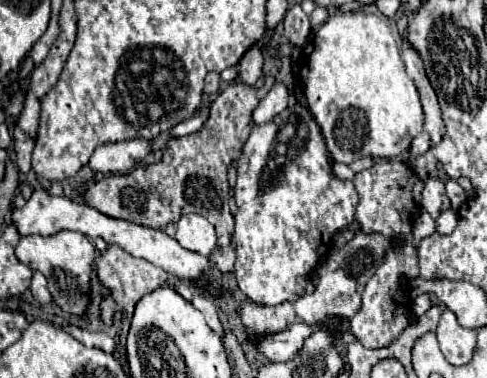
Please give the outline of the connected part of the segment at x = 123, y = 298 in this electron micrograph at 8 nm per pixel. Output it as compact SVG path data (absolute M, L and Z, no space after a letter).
M109 245L109 249L101 255L99 263L97 263L97 277L99 277L99 283L109 291L109 295L101 301L99 305L99 313L101 313L101 321L111 327L115 323L115 315L117 313L127 313L127 315L133 315L133 307L137 305L137 301L155 291L157 287L163 287L167 285L167 279L169 279L169 273L165 273L163 269L151 265L149 261L145 259L135 259L133 255L127 255L121 247L117 245Z

